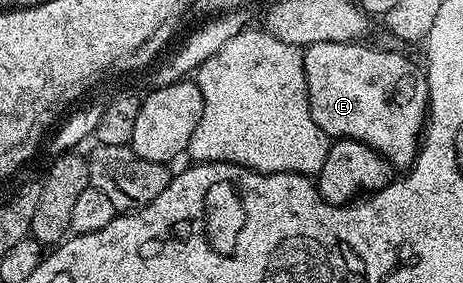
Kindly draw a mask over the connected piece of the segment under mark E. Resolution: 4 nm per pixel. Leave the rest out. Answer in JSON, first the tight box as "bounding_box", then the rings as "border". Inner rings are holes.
{"bounding_box":[303,42,431,172],"border":[[[322,42],[321,44],[313,44],[312,46],[306,47],[303,50],[303,67],[305,68],[305,80],[307,81],[307,91],[309,92],[309,108],[313,112],[313,120],[317,120],[317,128],[321,128],[321,132],[325,132],[328,138],[332,140],[338,140],[340,138],[348,138],[349,140],[357,140],[361,144],[365,144],[369,148],[373,148],[379,155],[385,160],[389,160],[389,164],[395,167],[396,171],[403,172],[408,168],[415,165],[415,157],[421,152],[421,139],[423,136],[424,129],[427,124],[429,117],[429,107],[431,105],[431,97],[429,96],[429,88],[427,87],[427,75],[421,69],[420,63],[419,66],[415,62],[410,62],[403,54],[398,54],[395,50],[374,50],[371,46],[363,46],[367,44],[360,44],[359,42]]]}

